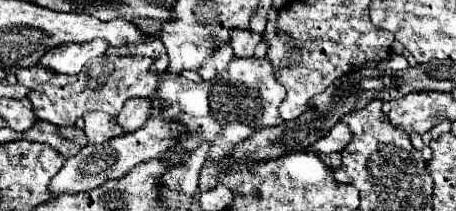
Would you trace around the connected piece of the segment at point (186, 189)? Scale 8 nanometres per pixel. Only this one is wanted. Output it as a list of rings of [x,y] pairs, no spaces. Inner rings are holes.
[[[205,143],[200,147],[197,147],[191,157],[187,159],[187,165],[185,167],[179,167],[179,169],[173,169],[173,171],[167,171],[163,177],[161,177],[161,183],[163,187],[171,189],[171,191],[181,191],[185,195],[197,195],[199,193],[199,171],[205,163],[205,157],[209,152],[210,145]]]

